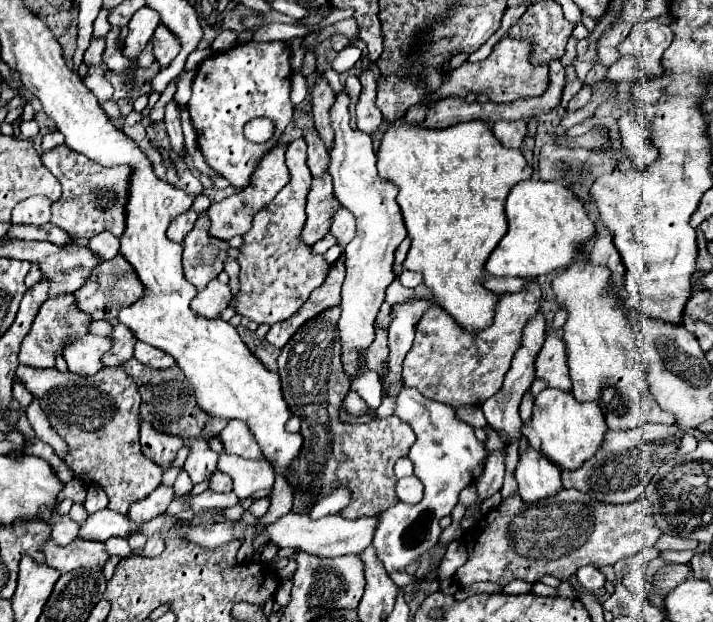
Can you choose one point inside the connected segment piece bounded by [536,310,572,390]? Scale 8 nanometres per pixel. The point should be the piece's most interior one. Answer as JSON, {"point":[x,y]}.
{"point":[551,365]}

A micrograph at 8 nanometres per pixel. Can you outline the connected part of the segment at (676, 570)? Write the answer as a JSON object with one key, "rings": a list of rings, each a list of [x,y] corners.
{"rings":[[[672,564],[672,566],[666,566],[658,576],[656,576],[656,592],[660,594],[660,596],[654,596],[654,594],[650,594],[650,598],[652,598],[652,602],[656,604],[656,606],[662,606],[662,598],[664,598],[664,594],[666,592],[670,592],[674,586],[678,586],[682,580],[686,580],[688,578],[688,574],[690,574],[691,567],[688,564]]]}

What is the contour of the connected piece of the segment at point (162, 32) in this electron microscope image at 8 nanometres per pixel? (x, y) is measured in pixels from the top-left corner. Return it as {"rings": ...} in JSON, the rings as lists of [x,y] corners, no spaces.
{"rings":[[[160,24],[154,32],[154,58],[160,66],[160,70],[170,66],[170,62],[176,58],[178,52],[180,52],[178,38],[174,38],[170,34],[170,30],[166,30],[166,26]]]}

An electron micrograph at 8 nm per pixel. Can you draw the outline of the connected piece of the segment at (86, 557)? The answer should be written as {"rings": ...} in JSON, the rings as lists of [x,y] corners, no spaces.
{"rings":[[[76,538],[76,542],[70,542],[68,546],[58,546],[54,540],[50,540],[42,548],[48,566],[56,568],[58,572],[70,572],[74,568],[96,568],[104,566],[104,562],[108,560],[102,542],[88,542],[80,538]]]}

